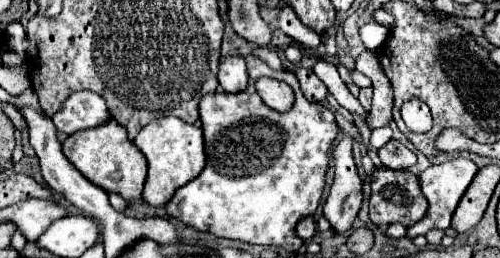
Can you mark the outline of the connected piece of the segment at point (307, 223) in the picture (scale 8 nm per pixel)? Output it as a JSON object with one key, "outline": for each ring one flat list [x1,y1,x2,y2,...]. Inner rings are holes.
{"outline":[[313,217,301,219,301,221,297,223,297,227,295,227,295,233,297,233,297,237,301,237,303,241,311,239,311,237,315,235,315,221,313,221]]}

